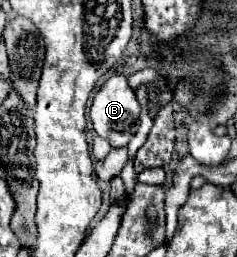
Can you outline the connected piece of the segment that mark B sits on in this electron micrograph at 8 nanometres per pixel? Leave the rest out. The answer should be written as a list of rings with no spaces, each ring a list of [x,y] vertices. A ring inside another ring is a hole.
[[[113,75],[99,87],[89,117],[93,121],[93,129],[97,131],[97,135],[107,139],[113,147],[123,147],[131,141],[131,137],[139,129],[139,101],[135,97],[135,91],[129,87],[125,75]]]

